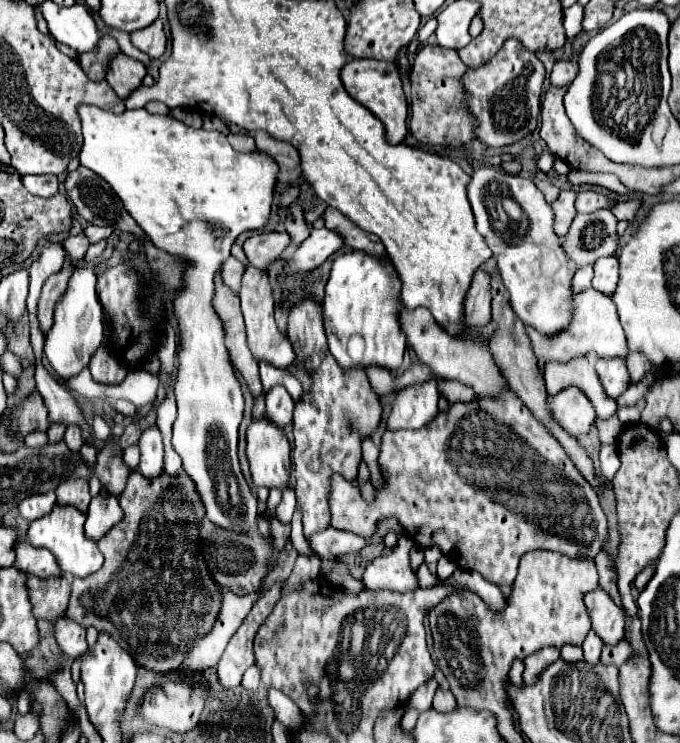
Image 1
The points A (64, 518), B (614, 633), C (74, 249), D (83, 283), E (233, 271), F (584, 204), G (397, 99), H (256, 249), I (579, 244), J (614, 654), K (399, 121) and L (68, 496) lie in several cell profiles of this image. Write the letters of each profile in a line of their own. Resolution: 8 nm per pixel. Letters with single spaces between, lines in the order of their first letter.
A
B
C
D
E
F
G K
H
I
J
L

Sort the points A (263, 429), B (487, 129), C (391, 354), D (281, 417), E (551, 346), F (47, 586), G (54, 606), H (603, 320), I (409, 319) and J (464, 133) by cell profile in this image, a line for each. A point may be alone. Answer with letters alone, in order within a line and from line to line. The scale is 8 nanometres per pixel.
A
B
C
D
E H
F G
I
J

